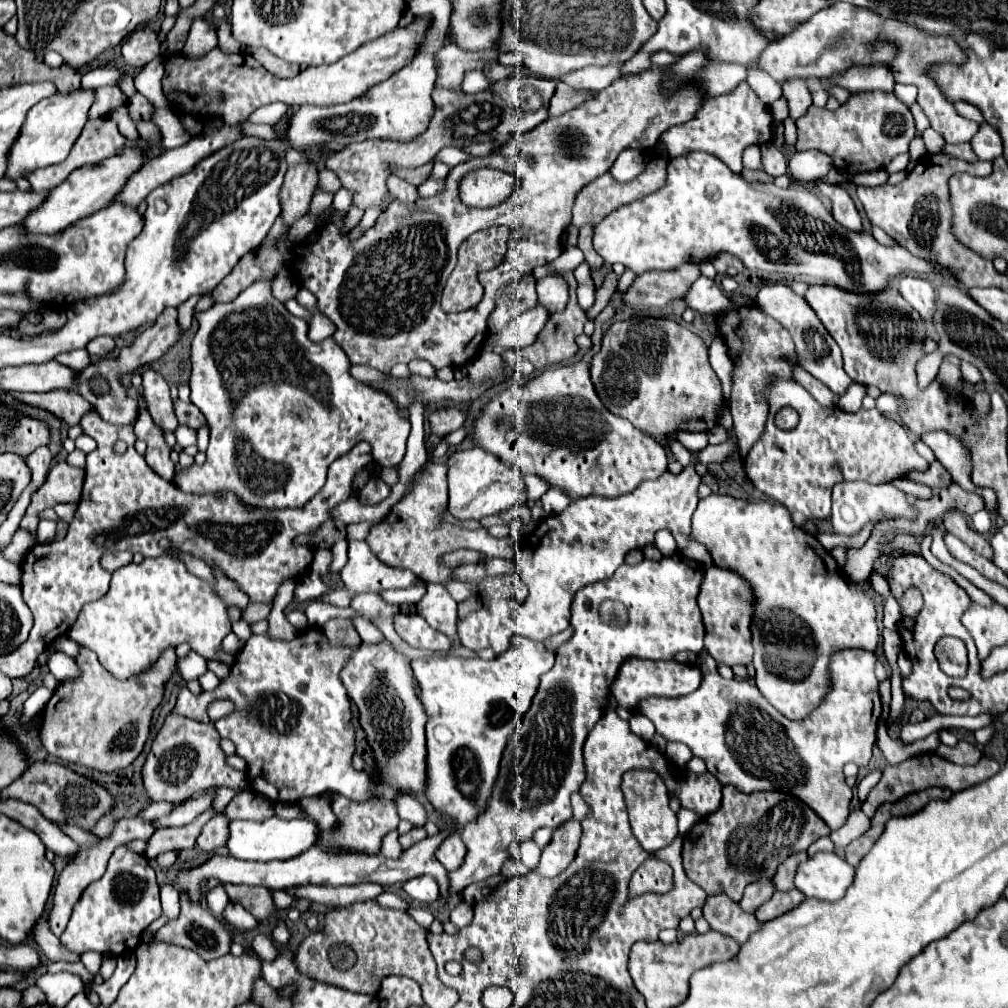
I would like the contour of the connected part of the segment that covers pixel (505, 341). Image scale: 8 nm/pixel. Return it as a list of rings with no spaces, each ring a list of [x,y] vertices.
[[[536,303],[536,307],[528,309],[526,313],[522,313],[514,321],[510,321],[508,329],[498,333],[498,337],[494,339],[494,347],[488,351],[504,353],[510,347],[524,349],[524,347],[532,345],[534,339],[538,337],[538,333],[542,331],[542,327],[546,325],[548,317],[550,317],[548,309],[542,303]]]

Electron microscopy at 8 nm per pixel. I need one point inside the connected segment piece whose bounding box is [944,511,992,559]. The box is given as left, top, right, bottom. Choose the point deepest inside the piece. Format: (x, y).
(955, 523)

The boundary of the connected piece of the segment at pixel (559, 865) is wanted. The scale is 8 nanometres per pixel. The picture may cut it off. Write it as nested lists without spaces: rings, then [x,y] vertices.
[[[570,819],[554,831],[552,841],[542,849],[542,857],[538,867],[532,871],[540,873],[542,877],[556,877],[560,875],[574,859],[580,841],[580,823]]]

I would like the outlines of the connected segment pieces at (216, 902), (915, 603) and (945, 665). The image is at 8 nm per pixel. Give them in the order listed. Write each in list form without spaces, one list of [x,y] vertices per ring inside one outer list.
[[[216,885],[214,889],[210,889],[210,891],[206,893],[206,903],[208,903],[208,909],[210,909],[216,917],[220,917],[220,915],[224,913],[226,905],[230,903],[228,893],[224,891],[224,885]]]
[[[910,589],[906,591],[906,595],[902,597],[902,611],[910,617],[914,617],[918,611],[922,609],[922,595],[918,589]]]
[[[942,637],[935,646],[935,655],[944,673],[952,677],[964,677],[968,670],[967,649],[960,639]]]

